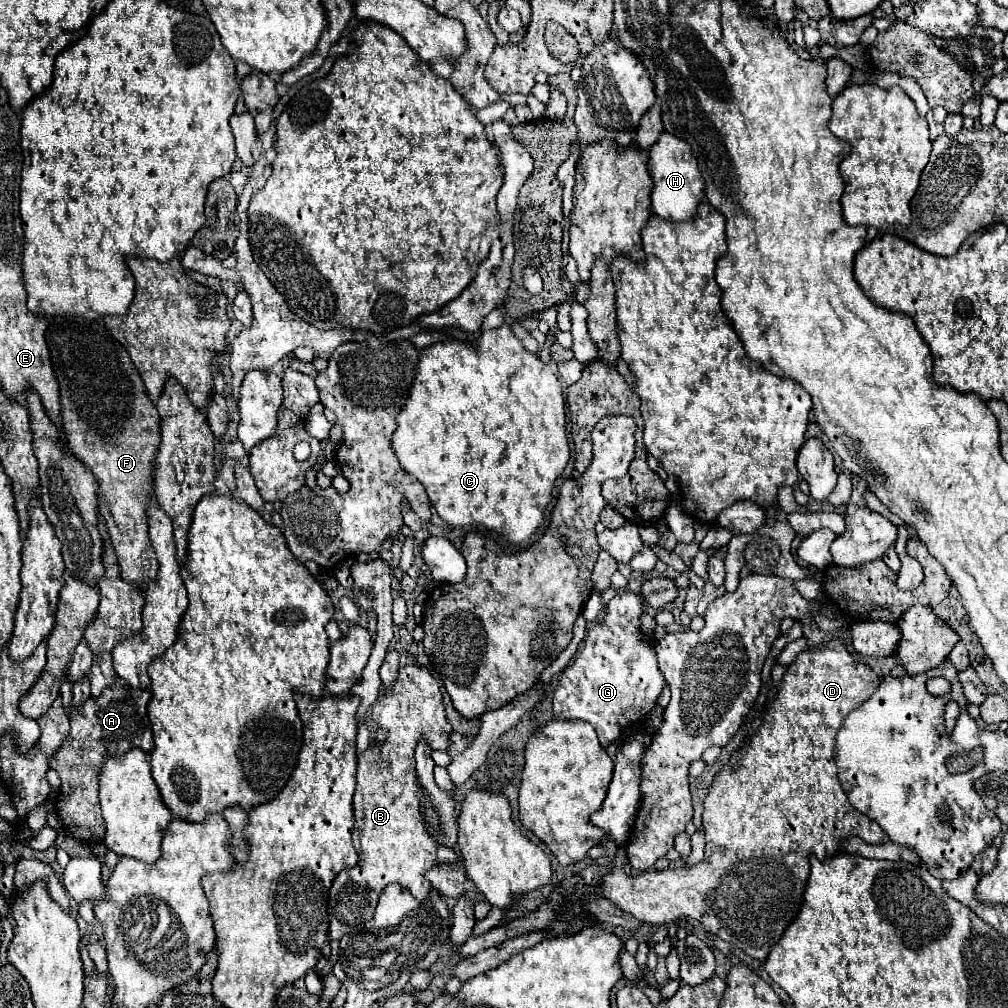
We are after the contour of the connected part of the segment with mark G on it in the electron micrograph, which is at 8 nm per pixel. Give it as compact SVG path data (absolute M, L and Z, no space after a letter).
M625 592L615 596L607 604L603 622L587 632L575 662L561 672L553 696L555 716L561 720L589 722L605 748L609 742L621 740L623 734L631 732L623 728L633 728L643 722L665 686L653 644L641 632L639 616L643 612L643 600L637 594Z

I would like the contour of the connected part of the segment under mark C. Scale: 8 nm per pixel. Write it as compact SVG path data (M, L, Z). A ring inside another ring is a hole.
M503 324L501 328L485 330L479 336L477 344L473 344L473 346L465 346L461 342L451 342L451 340L427 346L421 352L419 364L417 364L417 376L415 376L411 386L413 388L409 390L409 400L405 402L405 406L401 408L401 414L397 416L397 428L395 428L393 438L391 438L393 452L397 454L397 458L401 462L401 468L407 474L411 474L413 478L417 478L425 486L431 504L435 506L437 514L447 524L459 526L459 528L483 526L487 530L495 530L497 534L501 534L507 542L511 542L515 546L521 544L521 542L527 542L535 534L535 530L543 526L543 522L545 522L545 508L547 508L547 504L553 498L555 480L563 474L563 470L565 470L565 466L569 462L569 454L571 454L569 442L567 442L565 400L563 400L561 384L559 384L559 378L555 376L555 372L547 364L543 364L537 354L527 352L521 346L521 342L513 336L509 324Z

